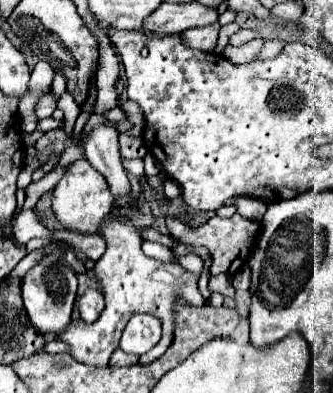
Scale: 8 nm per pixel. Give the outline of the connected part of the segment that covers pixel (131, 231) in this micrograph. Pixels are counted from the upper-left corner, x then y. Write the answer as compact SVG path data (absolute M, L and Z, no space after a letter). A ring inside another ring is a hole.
M121 217L107 219L103 227L103 237L107 241L107 251L97 261L95 273L103 288L105 309L95 323L71 323L69 329L65 329L65 333L57 335L57 339L71 345L71 355L77 357L77 361L105 367L109 365L109 357L113 355L113 351L119 347L119 337L121 329L125 327L125 321L129 321L129 317L137 313L153 313L163 323L163 335L161 341L139 359L141 363L151 363L157 357L161 357L173 341L177 303L181 301L187 305L205 305L205 299L197 289L197 275L189 273L177 263L167 265L145 257L139 247L139 235L135 233L135 227L129 221L121 221Z

